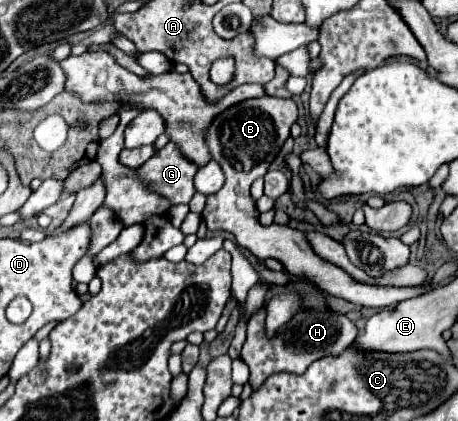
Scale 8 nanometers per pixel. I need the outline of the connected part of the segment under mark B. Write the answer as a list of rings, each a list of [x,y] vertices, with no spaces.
[[[257,97],[247,99],[245,103],[239,103],[237,107],[229,107],[229,111],[221,113],[213,125],[207,131],[207,143],[211,147],[213,159],[221,165],[225,173],[225,185],[207,197],[203,219],[207,223],[207,229],[219,229],[229,231],[235,235],[237,245],[249,249],[259,259],[277,259],[283,263],[285,271],[289,275],[301,275],[305,281],[311,281],[315,287],[319,287],[325,293],[331,293],[335,297],[347,299],[361,307],[389,307],[397,305],[405,299],[419,297],[427,291],[431,291],[431,285],[423,287],[385,287],[385,285],[369,285],[359,283],[351,275],[347,275],[341,267],[321,259],[309,245],[307,237],[301,231],[289,229],[285,225],[269,225],[263,227],[259,223],[259,211],[255,207],[255,201],[251,199],[249,187],[257,177],[263,177],[267,173],[269,163],[279,153],[281,145],[289,137],[291,125],[297,121],[297,103],[291,99],[279,99],[279,97]]]

